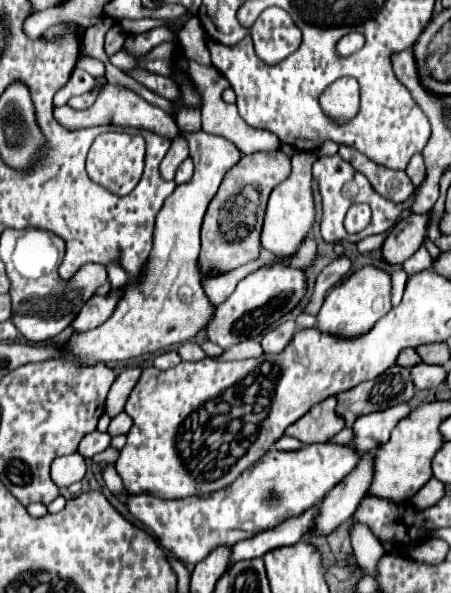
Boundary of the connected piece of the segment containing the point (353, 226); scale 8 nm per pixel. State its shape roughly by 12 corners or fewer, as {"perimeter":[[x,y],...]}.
{"perimeter":[[355,204],[345,216],[347,232],[361,232],[371,222],[367,204]]}

